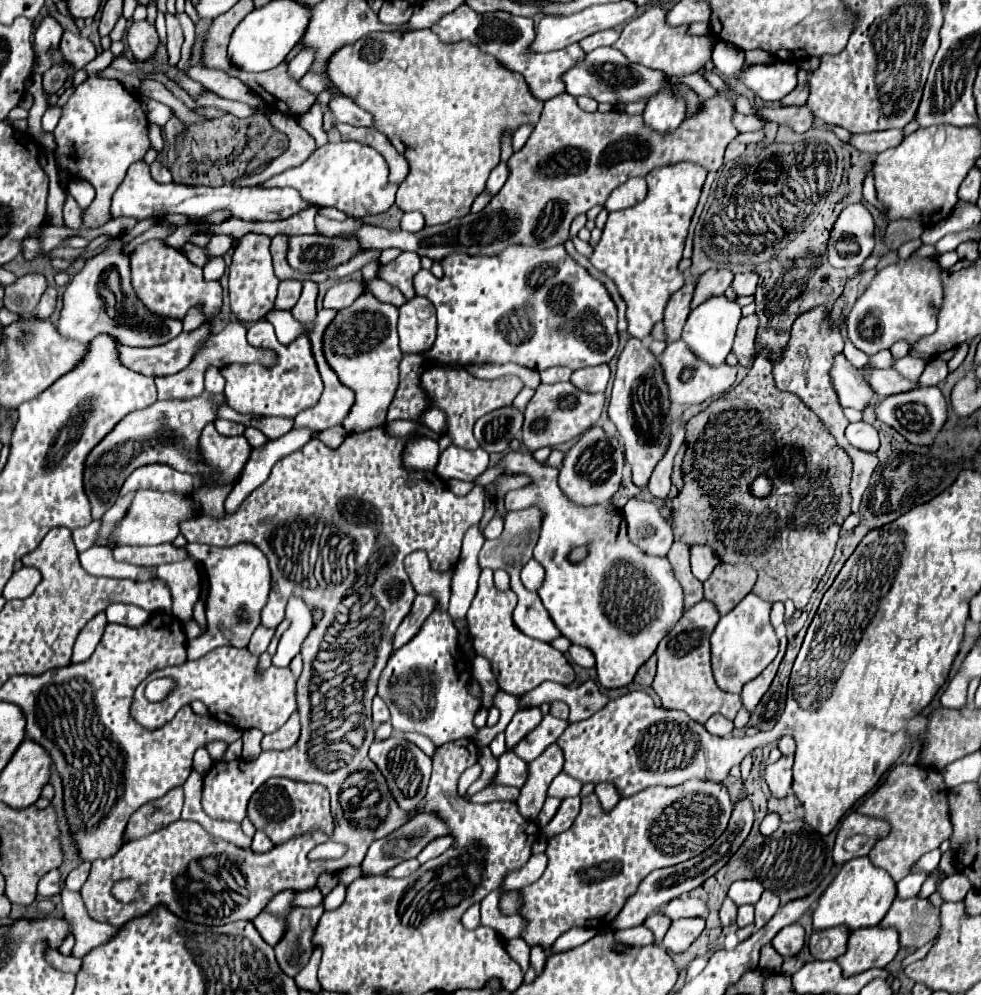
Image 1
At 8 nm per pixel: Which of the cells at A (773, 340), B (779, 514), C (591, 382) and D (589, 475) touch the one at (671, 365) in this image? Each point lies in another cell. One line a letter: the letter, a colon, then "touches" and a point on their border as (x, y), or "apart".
A: apart
B: touches (717, 397)
C: apart
D: apart

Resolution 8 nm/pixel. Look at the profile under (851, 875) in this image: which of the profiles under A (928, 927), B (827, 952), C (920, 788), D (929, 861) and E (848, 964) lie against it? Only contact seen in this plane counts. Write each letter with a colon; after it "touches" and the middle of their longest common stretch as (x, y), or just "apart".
A: touches (886, 912)
B: touches (834, 927)
C: touches (881, 868)
D: apart
E: touches (864, 927)

